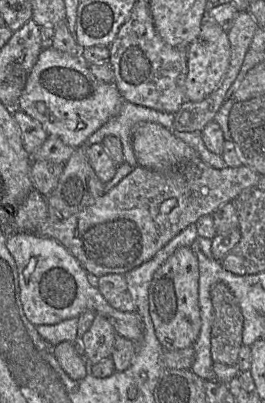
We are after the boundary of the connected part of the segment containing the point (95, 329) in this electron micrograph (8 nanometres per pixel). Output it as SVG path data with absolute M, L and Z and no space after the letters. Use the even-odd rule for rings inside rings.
M96 315L90 328L75 344L79 354L84 353L88 365L94 365L111 356L116 332L102 315Z

